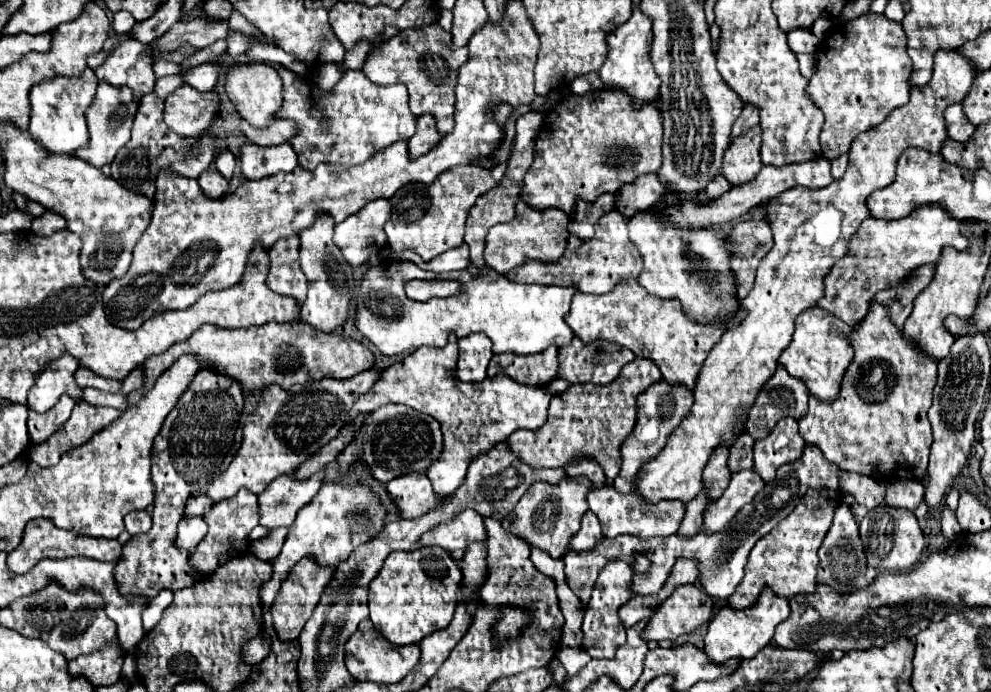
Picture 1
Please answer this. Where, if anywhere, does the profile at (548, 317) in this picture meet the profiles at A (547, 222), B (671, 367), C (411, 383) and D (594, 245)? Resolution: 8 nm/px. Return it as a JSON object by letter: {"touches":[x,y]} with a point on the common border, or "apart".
{"A":{"touches":[497,271]},"B":{"touches":[567,312]},"C":{"touches":[433,346]},"D":{"touches":[540,283]}}

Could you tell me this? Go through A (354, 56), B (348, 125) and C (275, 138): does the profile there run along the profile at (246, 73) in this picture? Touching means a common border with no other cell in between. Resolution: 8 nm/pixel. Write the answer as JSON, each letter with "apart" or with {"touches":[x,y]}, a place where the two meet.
{"A":"apart","B":{"touches":[282,89]},"C":{"touches":[257,126]}}

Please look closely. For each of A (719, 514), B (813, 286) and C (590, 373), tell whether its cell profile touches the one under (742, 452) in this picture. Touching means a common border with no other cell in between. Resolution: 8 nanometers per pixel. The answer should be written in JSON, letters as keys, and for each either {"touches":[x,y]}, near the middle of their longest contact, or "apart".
{"A":{"touches":[742,469]},"B":{"touches":[738,435]},"C":"apart"}

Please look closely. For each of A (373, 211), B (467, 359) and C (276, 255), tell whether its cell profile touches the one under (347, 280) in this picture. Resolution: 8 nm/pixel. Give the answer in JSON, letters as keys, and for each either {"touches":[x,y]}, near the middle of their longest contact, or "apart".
{"A":{"touches":[340,249]},"B":"apart","C":{"touches":[302,271]}}

